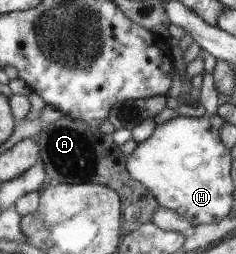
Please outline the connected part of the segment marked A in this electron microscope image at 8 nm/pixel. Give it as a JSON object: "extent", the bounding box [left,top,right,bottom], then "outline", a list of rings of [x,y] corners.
{"extent":[37,116,158,233],"outline":[[[65,116],[59,117],[52,123],[43,125],[37,137],[39,144],[38,158],[43,163],[43,169],[49,177],[48,186],[67,183],[97,183],[105,185],[119,195],[121,199],[121,229],[125,233],[134,232],[139,226],[151,219],[153,210],[158,206],[156,199],[141,183],[137,183],[125,171],[126,157],[118,146],[111,141],[112,135],[105,135],[98,129],[93,129],[81,121],[73,121]]]}

